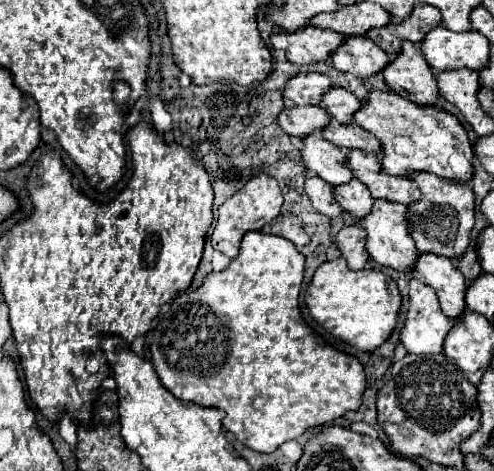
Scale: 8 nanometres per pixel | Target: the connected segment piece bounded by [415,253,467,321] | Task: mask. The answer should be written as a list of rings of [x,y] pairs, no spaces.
[[[423,253],[415,263],[415,275],[437,291],[443,313],[457,321],[465,313],[467,281],[451,259]]]

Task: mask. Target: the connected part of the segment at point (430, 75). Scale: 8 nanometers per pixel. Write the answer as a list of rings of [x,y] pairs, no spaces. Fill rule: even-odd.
[[[403,41],[399,55],[383,69],[385,83],[397,95],[405,95],[409,101],[415,101],[423,107],[437,105],[439,89],[435,81],[435,73],[425,63],[419,45]]]

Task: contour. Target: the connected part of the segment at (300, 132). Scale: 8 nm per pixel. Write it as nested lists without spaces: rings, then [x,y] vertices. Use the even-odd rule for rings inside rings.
[[[309,105],[309,107],[289,107],[279,115],[281,129],[291,137],[305,139],[315,131],[323,131],[331,125],[329,113],[323,107]]]

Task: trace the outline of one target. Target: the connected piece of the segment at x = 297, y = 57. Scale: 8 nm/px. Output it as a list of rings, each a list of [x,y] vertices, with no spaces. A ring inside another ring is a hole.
[[[303,27],[295,33],[283,31],[279,35],[271,35],[273,49],[285,51],[287,59],[297,65],[327,61],[341,43],[345,43],[341,35],[317,27]]]

